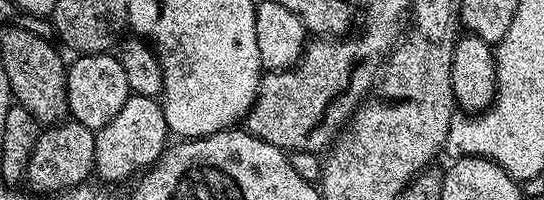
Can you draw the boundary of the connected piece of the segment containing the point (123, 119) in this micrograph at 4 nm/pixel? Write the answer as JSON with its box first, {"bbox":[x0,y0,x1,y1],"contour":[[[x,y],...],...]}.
{"bbox":[94,94,171,182],"contour":[[[136,94],[129,95],[123,110],[119,110],[119,114],[115,114],[107,126],[96,129],[95,133],[94,169],[96,179],[101,182],[125,180],[133,175],[136,177],[142,170],[152,168],[166,150],[165,139],[171,136],[160,103],[152,96]]]}

